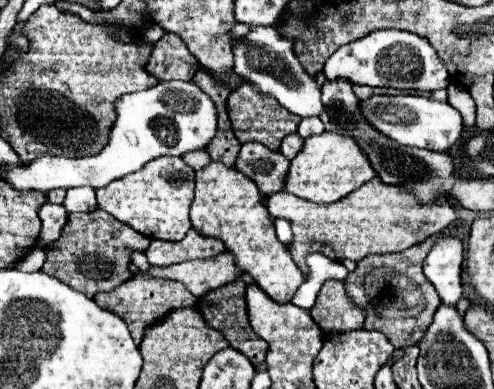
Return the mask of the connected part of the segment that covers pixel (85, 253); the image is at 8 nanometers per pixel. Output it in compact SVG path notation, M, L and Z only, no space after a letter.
M93 210L93 212L87 212L87 214L71 214L63 232L61 232L61 238L57 240L57 244L53 246L43 246L41 242L37 244L37 248L43 248L45 254L47 254L47 260L43 264L43 272L63 280L65 284L69 284L73 290L79 290L87 296L95 296L97 292L107 292L107 290L113 290L117 286L121 286L123 282L127 282L131 278L131 252L145 252L149 248L149 238L135 232L133 228L125 226L123 222L115 220L109 212L103 212L103 210Z

